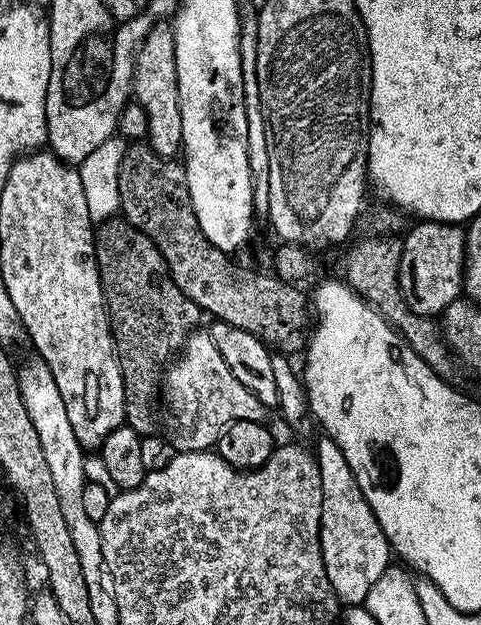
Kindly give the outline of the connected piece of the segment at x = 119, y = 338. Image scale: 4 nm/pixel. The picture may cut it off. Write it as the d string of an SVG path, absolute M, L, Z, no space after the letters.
M111 219L95 235L96 266L122 371L124 419L128 427L147 435L156 425L156 401L158 405L166 366L185 348L189 335L199 326L202 310L174 283L158 247L138 227Z

